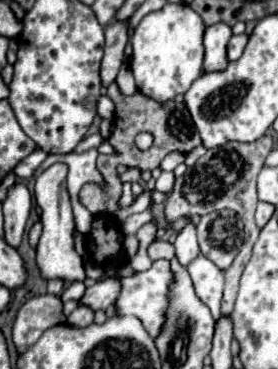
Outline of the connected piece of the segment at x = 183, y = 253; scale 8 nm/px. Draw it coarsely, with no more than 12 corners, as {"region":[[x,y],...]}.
{"region":[[187,225],[175,237],[177,259],[191,263],[201,251],[195,225]]}

